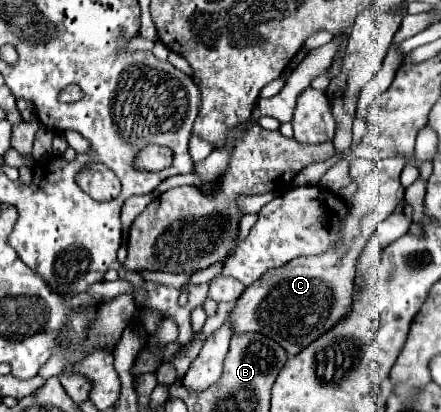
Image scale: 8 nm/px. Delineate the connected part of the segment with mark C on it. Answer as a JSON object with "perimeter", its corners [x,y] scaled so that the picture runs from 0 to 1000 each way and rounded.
{"perimeter":[[[898,374],[875,388],[866,388],[866,427],[825,437],[812,447],[807,471],[789,485],[794,524],[785,529],[776,549],[776,587],[762,607],[739,612],[739,621],[685,621],[676,631],[662,631],[658,641],[644,641],[635,650],[617,650],[580,680],[558,709],[544,718],[544,728],[531,738],[531,748],[517,757],[517,782],[526,791],[526,811],[553,811],[553,806],[585,806],[621,830],[630,830],[658,864],[671,864],[685,854],[698,835],[707,835],[717,820],[739,811],[757,786],[785,772],[785,757],[794,757],[798,743],[798,709],[803,709],[803,646],[807,626],[848,568],[848,553],[875,534],[893,515],[893,505],[912,485],[912,447],[907,447],[907,417],[921,403],[921,379]]]}

